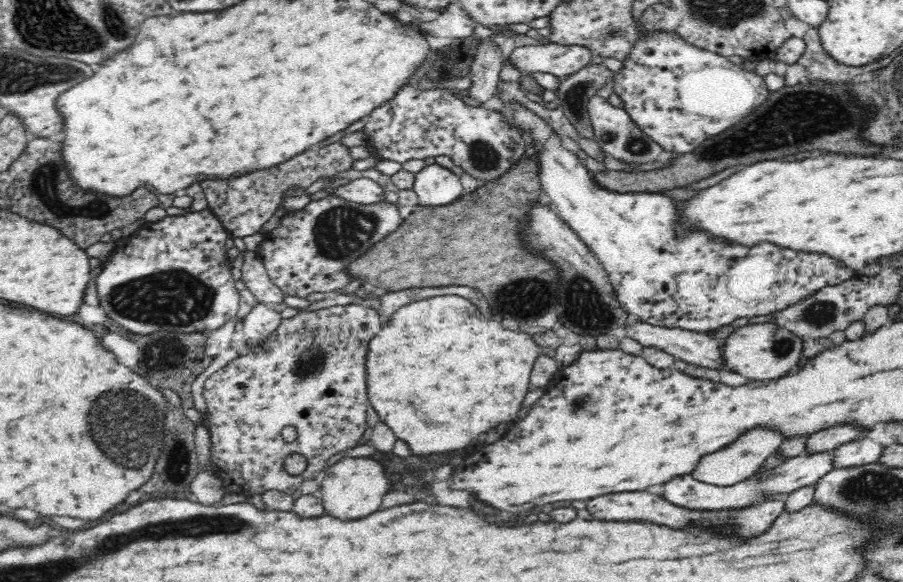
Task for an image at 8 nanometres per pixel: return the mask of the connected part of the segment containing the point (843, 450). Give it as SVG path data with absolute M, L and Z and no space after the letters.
M870 437L862 440L854 439L852 442L835 448L830 453L831 463L833 468L840 469L876 463L883 448L884 446Z

